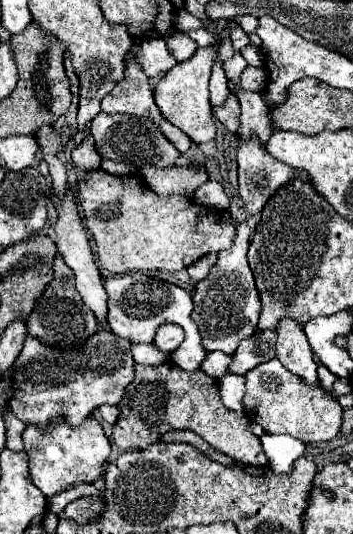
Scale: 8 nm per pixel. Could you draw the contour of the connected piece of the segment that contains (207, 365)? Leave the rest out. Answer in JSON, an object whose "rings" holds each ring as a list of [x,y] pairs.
{"rings":[[[214,351],[214,353],[208,353],[208,359],[203,361],[200,369],[210,377],[220,379],[222,375],[226,375],[226,363],[230,363],[230,355],[222,351]]]}

